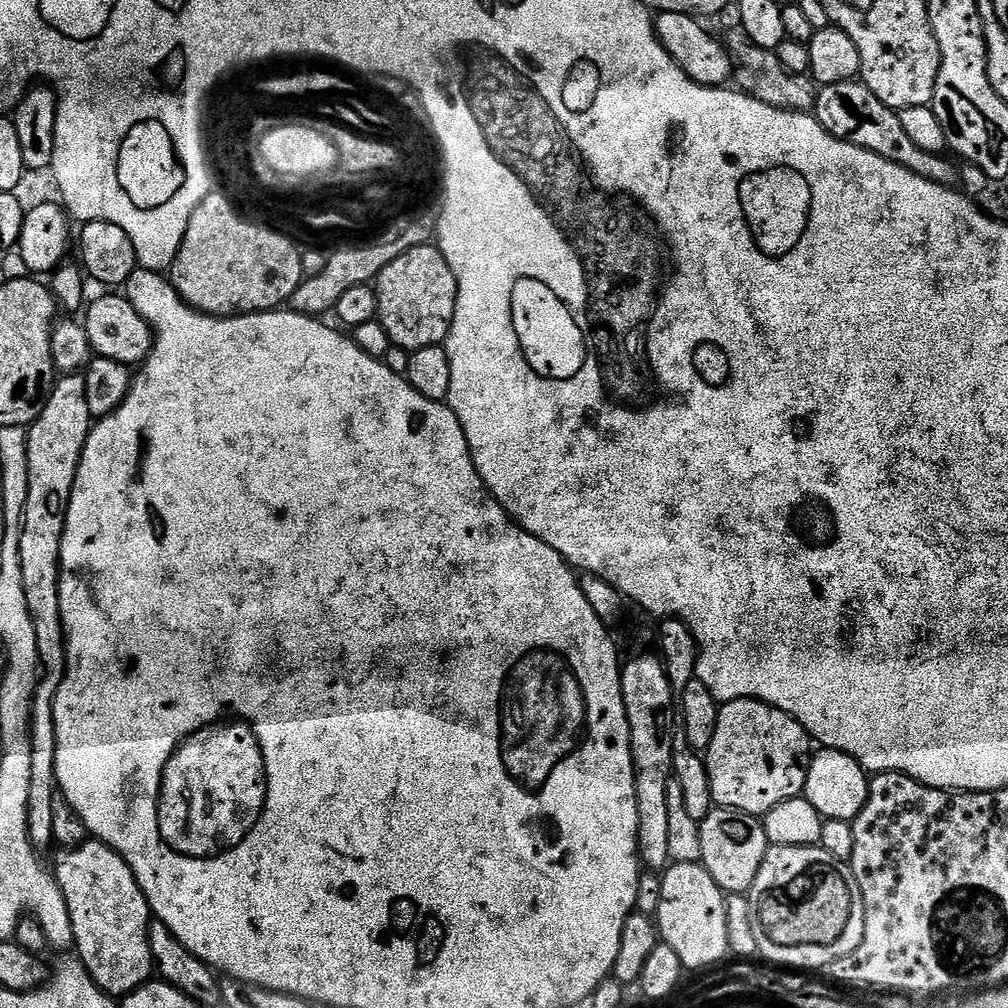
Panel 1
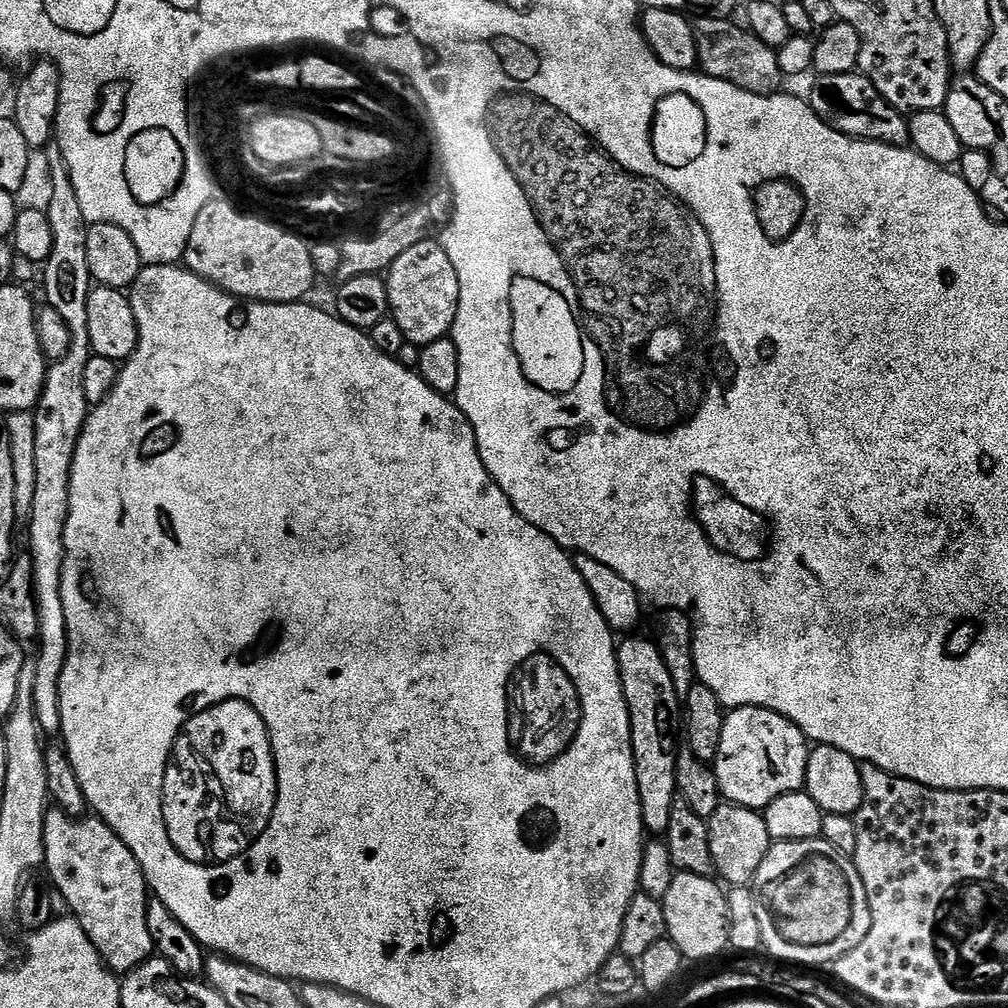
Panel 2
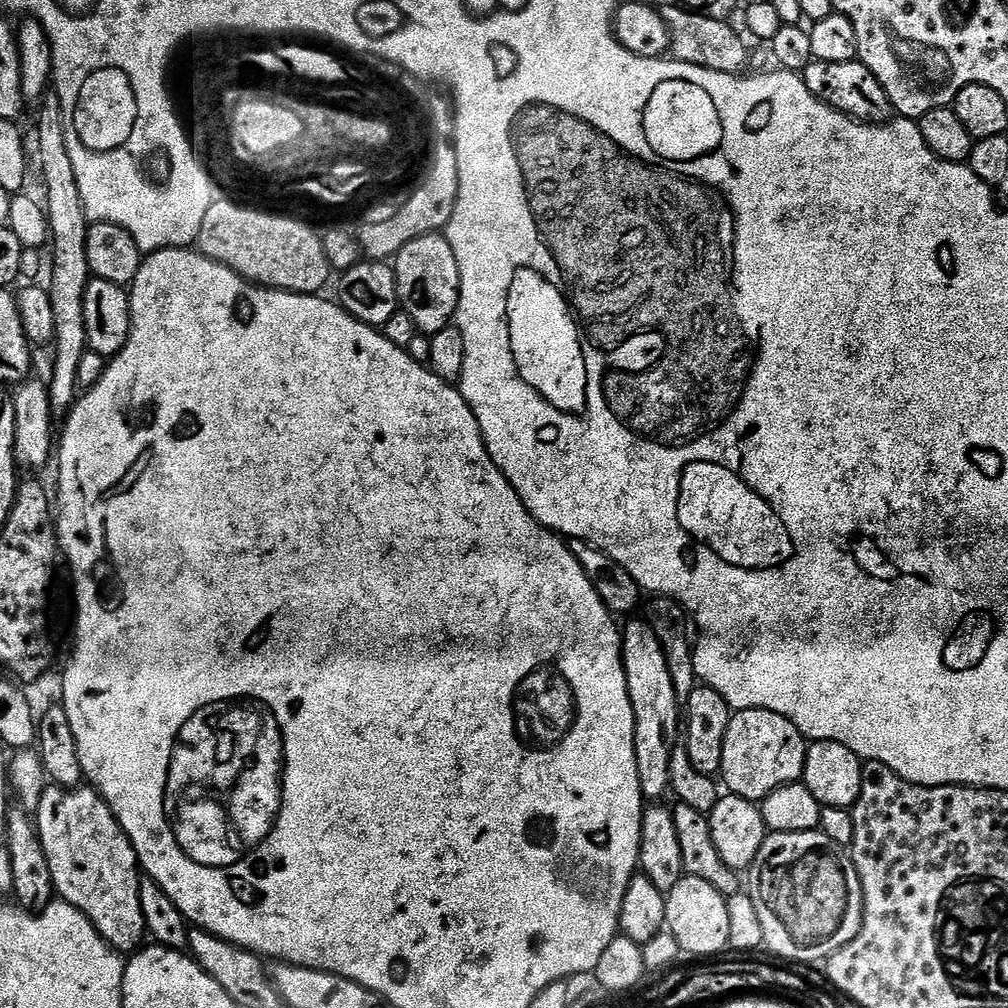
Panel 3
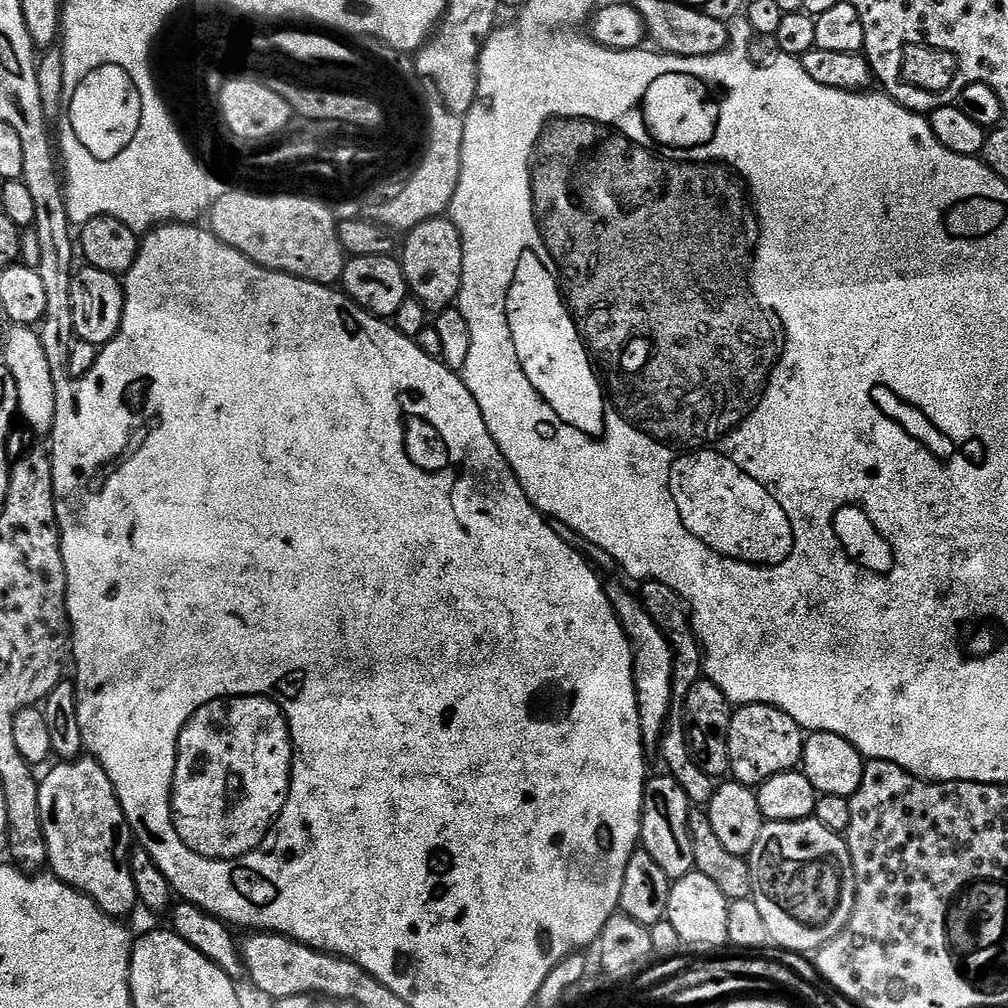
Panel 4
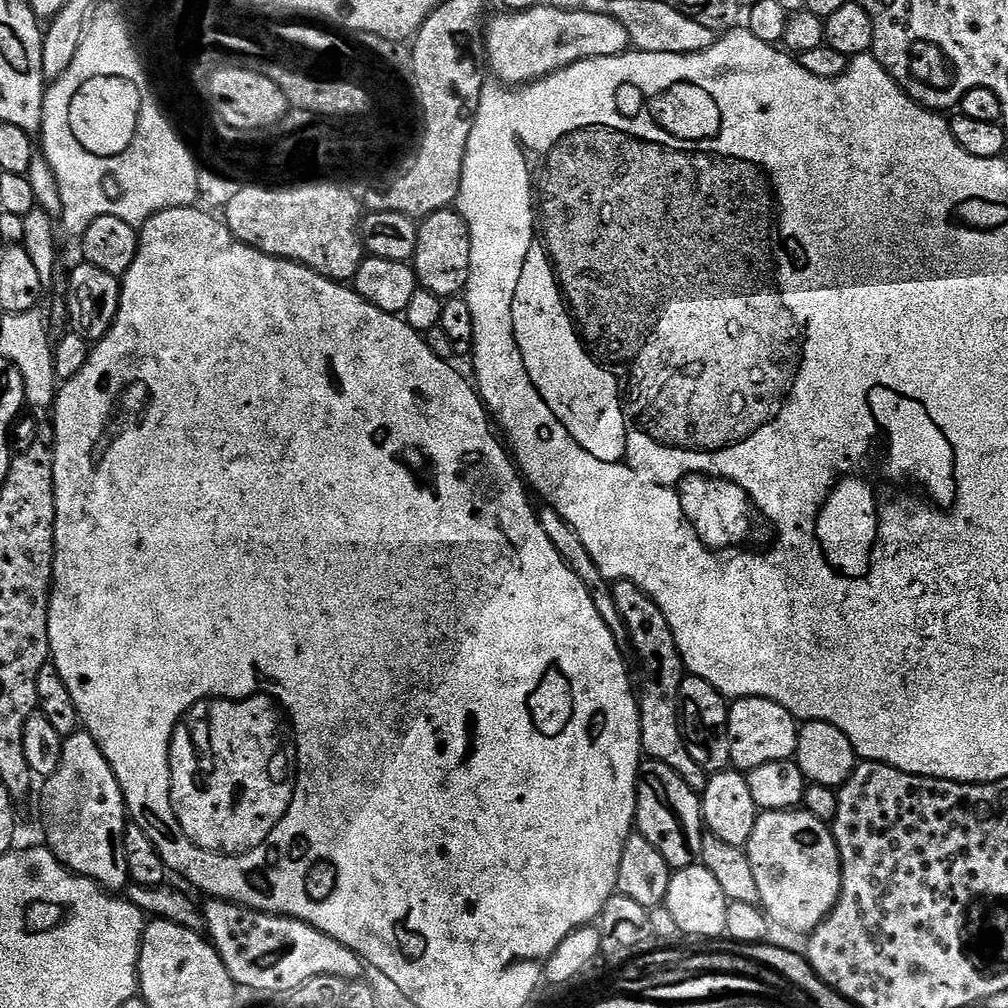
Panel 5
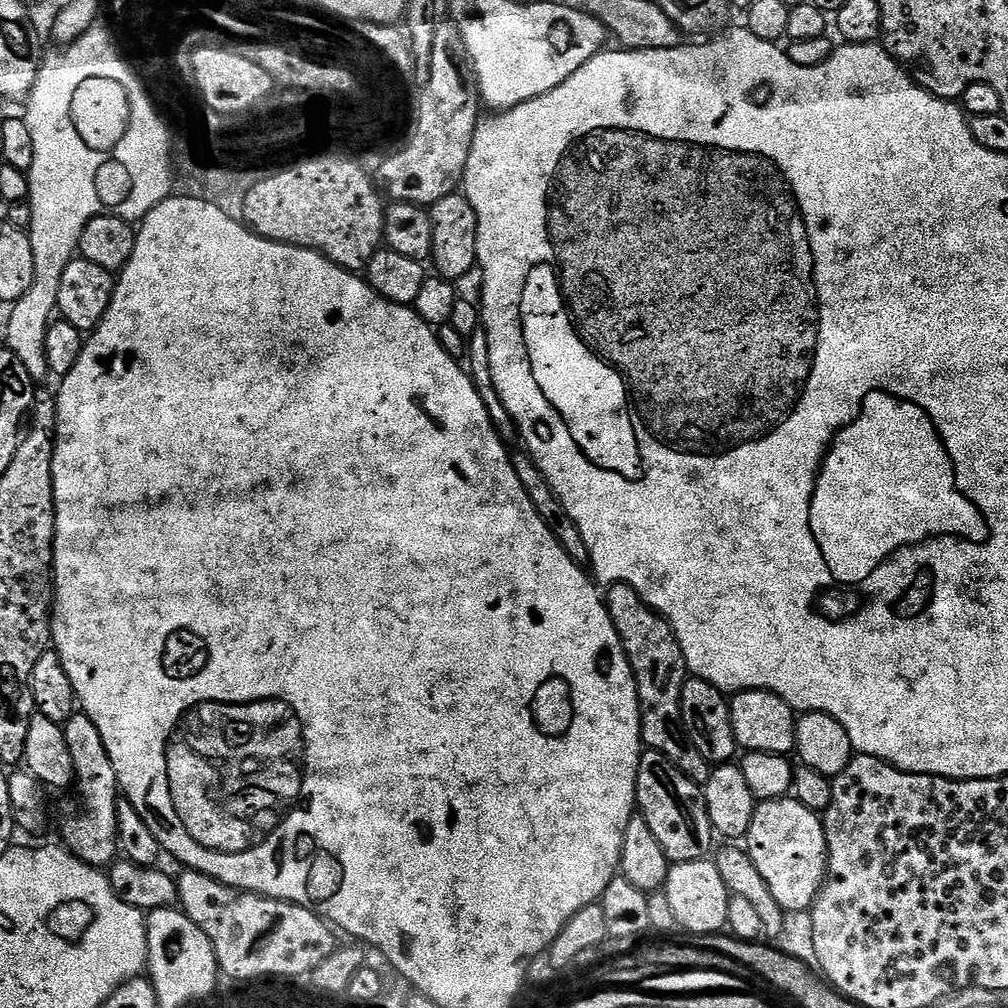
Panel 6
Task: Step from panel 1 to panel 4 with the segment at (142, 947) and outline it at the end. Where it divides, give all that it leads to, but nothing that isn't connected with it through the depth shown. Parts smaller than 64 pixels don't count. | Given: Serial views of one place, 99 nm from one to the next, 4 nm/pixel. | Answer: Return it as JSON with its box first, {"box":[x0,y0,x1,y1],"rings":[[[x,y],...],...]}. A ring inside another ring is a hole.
{"box":[40,758,138,918],"rings":[[[81,758],[66,760],[55,765],[40,780],[40,817],[42,830],[46,834],[48,847],[47,867],[51,875],[57,876],[64,884],[76,888],[96,903],[107,916],[128,918],[138,908],[134,878],[130,878],[128,853],[134,840],[122,806],[118,802],[118,794],[102,766],[97,760]]]}

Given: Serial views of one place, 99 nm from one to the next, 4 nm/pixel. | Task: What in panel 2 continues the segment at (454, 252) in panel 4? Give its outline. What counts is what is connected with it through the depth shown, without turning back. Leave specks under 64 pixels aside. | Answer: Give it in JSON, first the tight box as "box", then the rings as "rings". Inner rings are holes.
{"box":[386,239,458,346],"rings":[[[431,239],[410,246],[410,250],[406,250],[386,273],[390,319],[398,322],[405,341],[410,344],[423,346],[448,336],[458,314],[458,270],[454,270],[454,262],[450,262],[447,247],[436,243],[440,242]]]}

